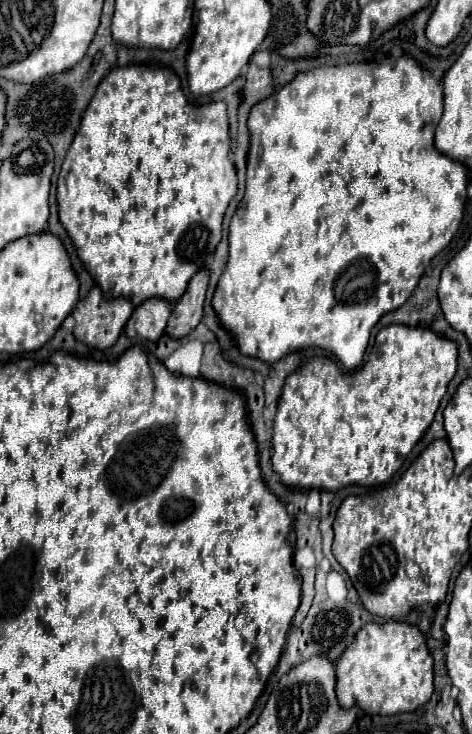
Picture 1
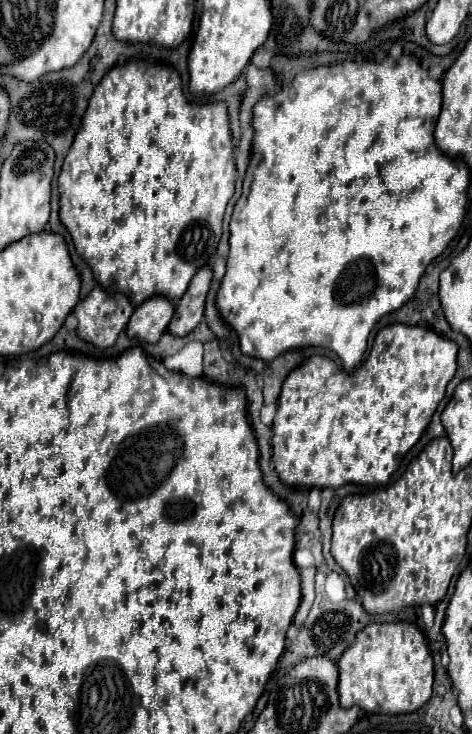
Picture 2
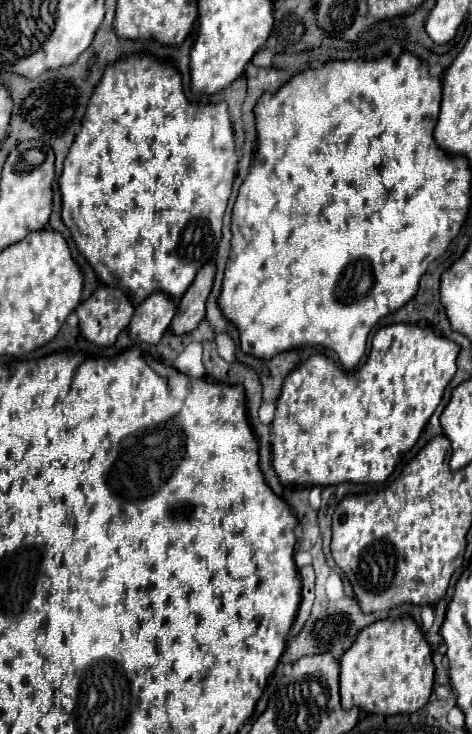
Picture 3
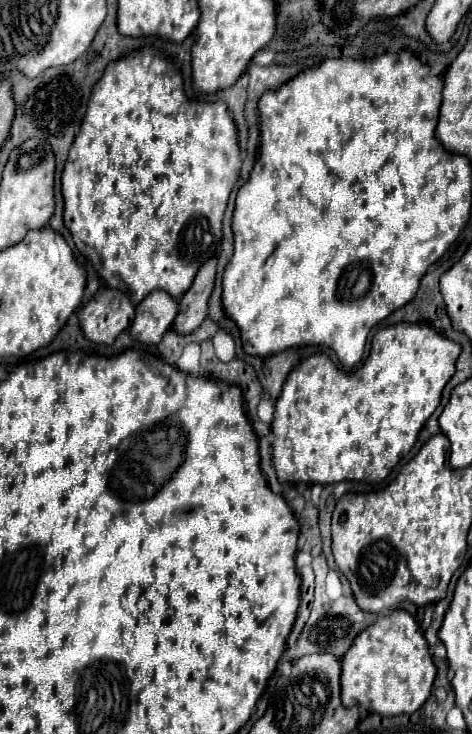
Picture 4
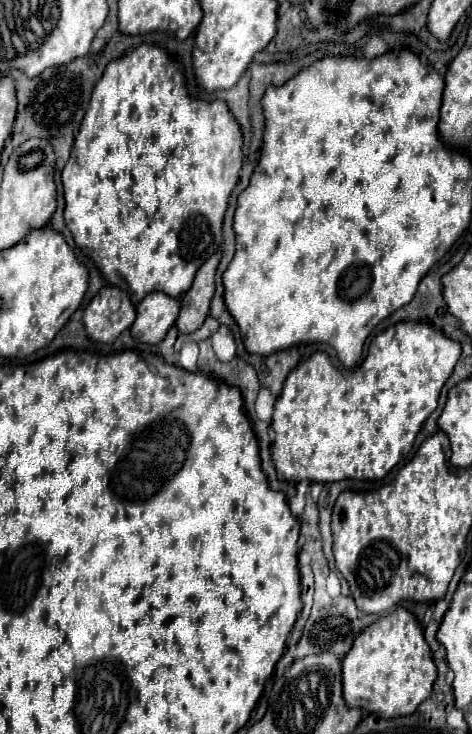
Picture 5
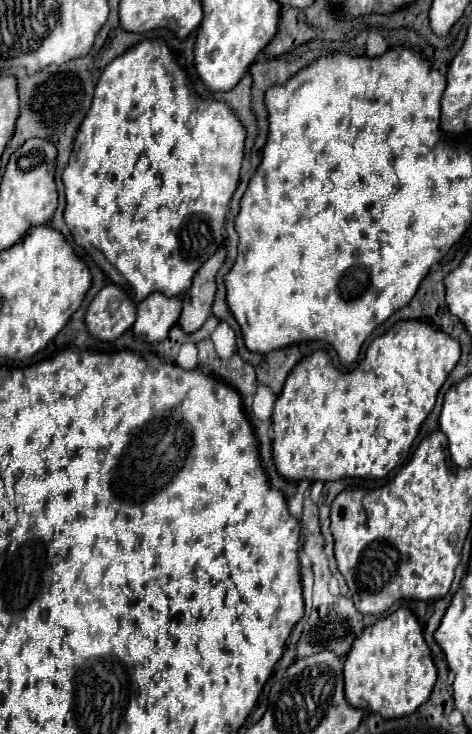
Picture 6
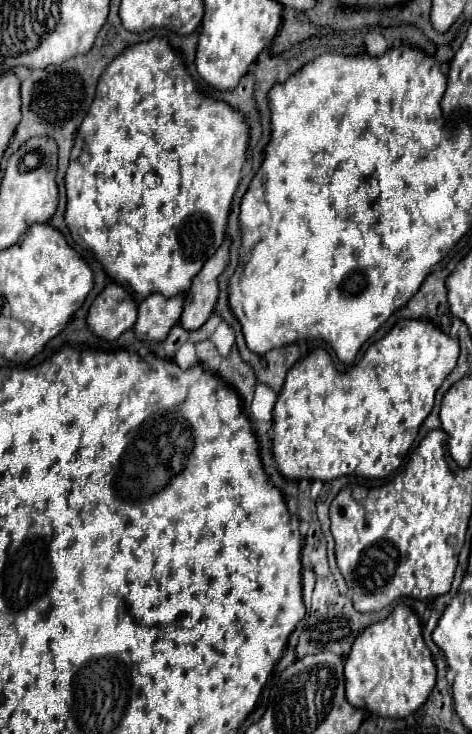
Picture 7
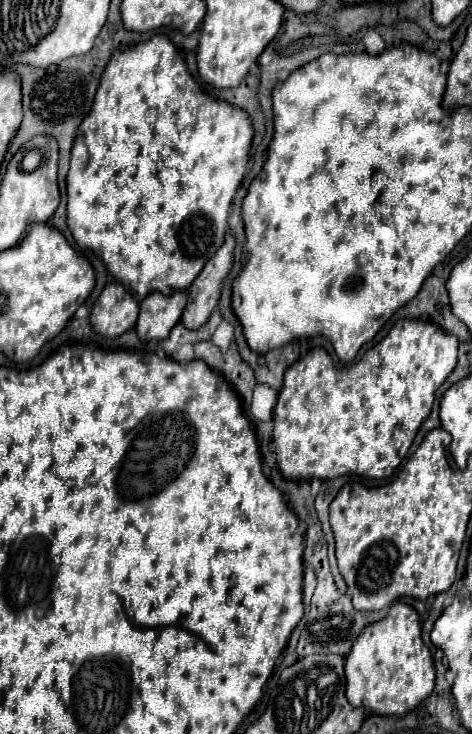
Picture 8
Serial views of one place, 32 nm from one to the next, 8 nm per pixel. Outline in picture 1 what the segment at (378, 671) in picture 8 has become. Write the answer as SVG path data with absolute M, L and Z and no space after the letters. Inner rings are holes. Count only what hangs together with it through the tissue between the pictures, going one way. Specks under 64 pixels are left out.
M388 620L384 624L366 624L356 634L352 646L348 646L340 660L336 662L336 696L342 708L358 706L366 714L398 714L414 712L418 706L426 704L434 692L434 674L432 674L432 656L426 646L424 634L406 622Z

